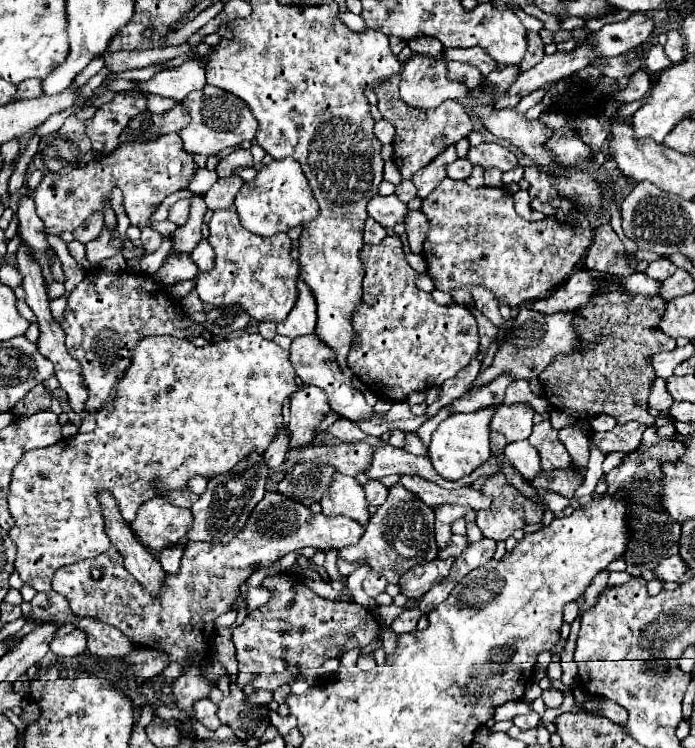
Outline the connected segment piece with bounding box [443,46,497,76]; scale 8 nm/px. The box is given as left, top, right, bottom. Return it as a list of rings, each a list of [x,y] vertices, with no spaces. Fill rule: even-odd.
[[[475,46],[475,48],[449,48],[443,52],[443,60],[445,62],[455,60],[455,62],[475,66],[483,76],[487,76],[497,66],[497,62],[493,58],[489,58],[487,52],[481,50],[479,46]]]

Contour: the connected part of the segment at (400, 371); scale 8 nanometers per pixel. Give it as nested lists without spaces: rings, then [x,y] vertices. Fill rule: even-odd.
[[[387,236],[377,246],[365,244],[359,258],[365,266],[363,306],[353,316],[353,326],[359,332],[359,344],[353,346],[349,354],[349,368],[379,400],[403,402],[411,392],[425,392],[433,386],[441,386],[477,356],[479,334],[475,316],[465,306],[439,306],[431,294],[417,288],[415,280],[419,272],[407,264],[399,236]]]

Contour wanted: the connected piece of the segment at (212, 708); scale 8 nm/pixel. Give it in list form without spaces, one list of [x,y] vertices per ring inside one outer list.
[[[209,698],[195,702],[195,714],[197,714],[197,720],[209,730],[217,730],[221,726],[217,718],[217,706]]]

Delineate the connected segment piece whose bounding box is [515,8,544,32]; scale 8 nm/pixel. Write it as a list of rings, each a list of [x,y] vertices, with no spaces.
[[[516,8],[515,14],[521,20],[522,24],[527,30],[539,32],[544,28],[544,23],[542,21],[526,14],[519,8]]]

